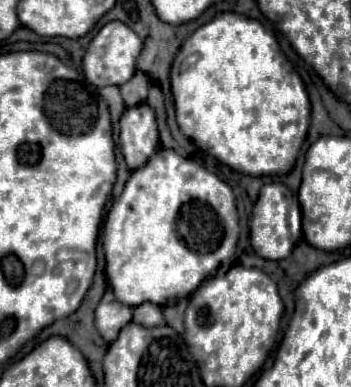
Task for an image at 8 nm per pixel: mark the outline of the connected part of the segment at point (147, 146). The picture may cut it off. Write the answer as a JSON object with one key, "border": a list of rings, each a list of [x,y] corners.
{"border":[[[147,104],[127,108],[121,116],[121,150],[131,170],[141,168],[159,146],[155,114]]]}

